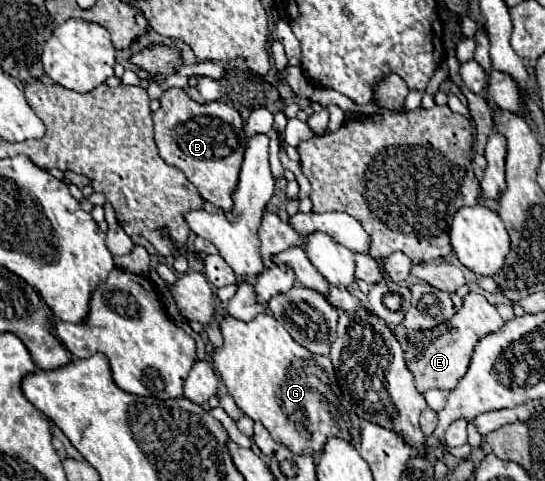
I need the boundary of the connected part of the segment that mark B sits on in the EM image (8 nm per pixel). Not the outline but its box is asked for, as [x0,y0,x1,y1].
[152,88,246,208]

